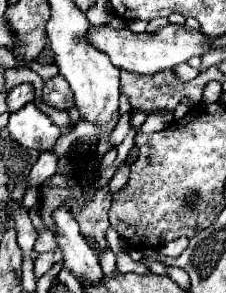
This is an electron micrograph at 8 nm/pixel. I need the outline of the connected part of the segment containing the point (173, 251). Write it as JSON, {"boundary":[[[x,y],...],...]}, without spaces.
{"boundary":[[[178,238],[178,240],[170,242],[170,244],[164,244],[164,246],[160,248],[160,254],[162,254],[162,256],[168,256],[168,258],[178,258],[184,248],[188,248],[188,240]]]}

